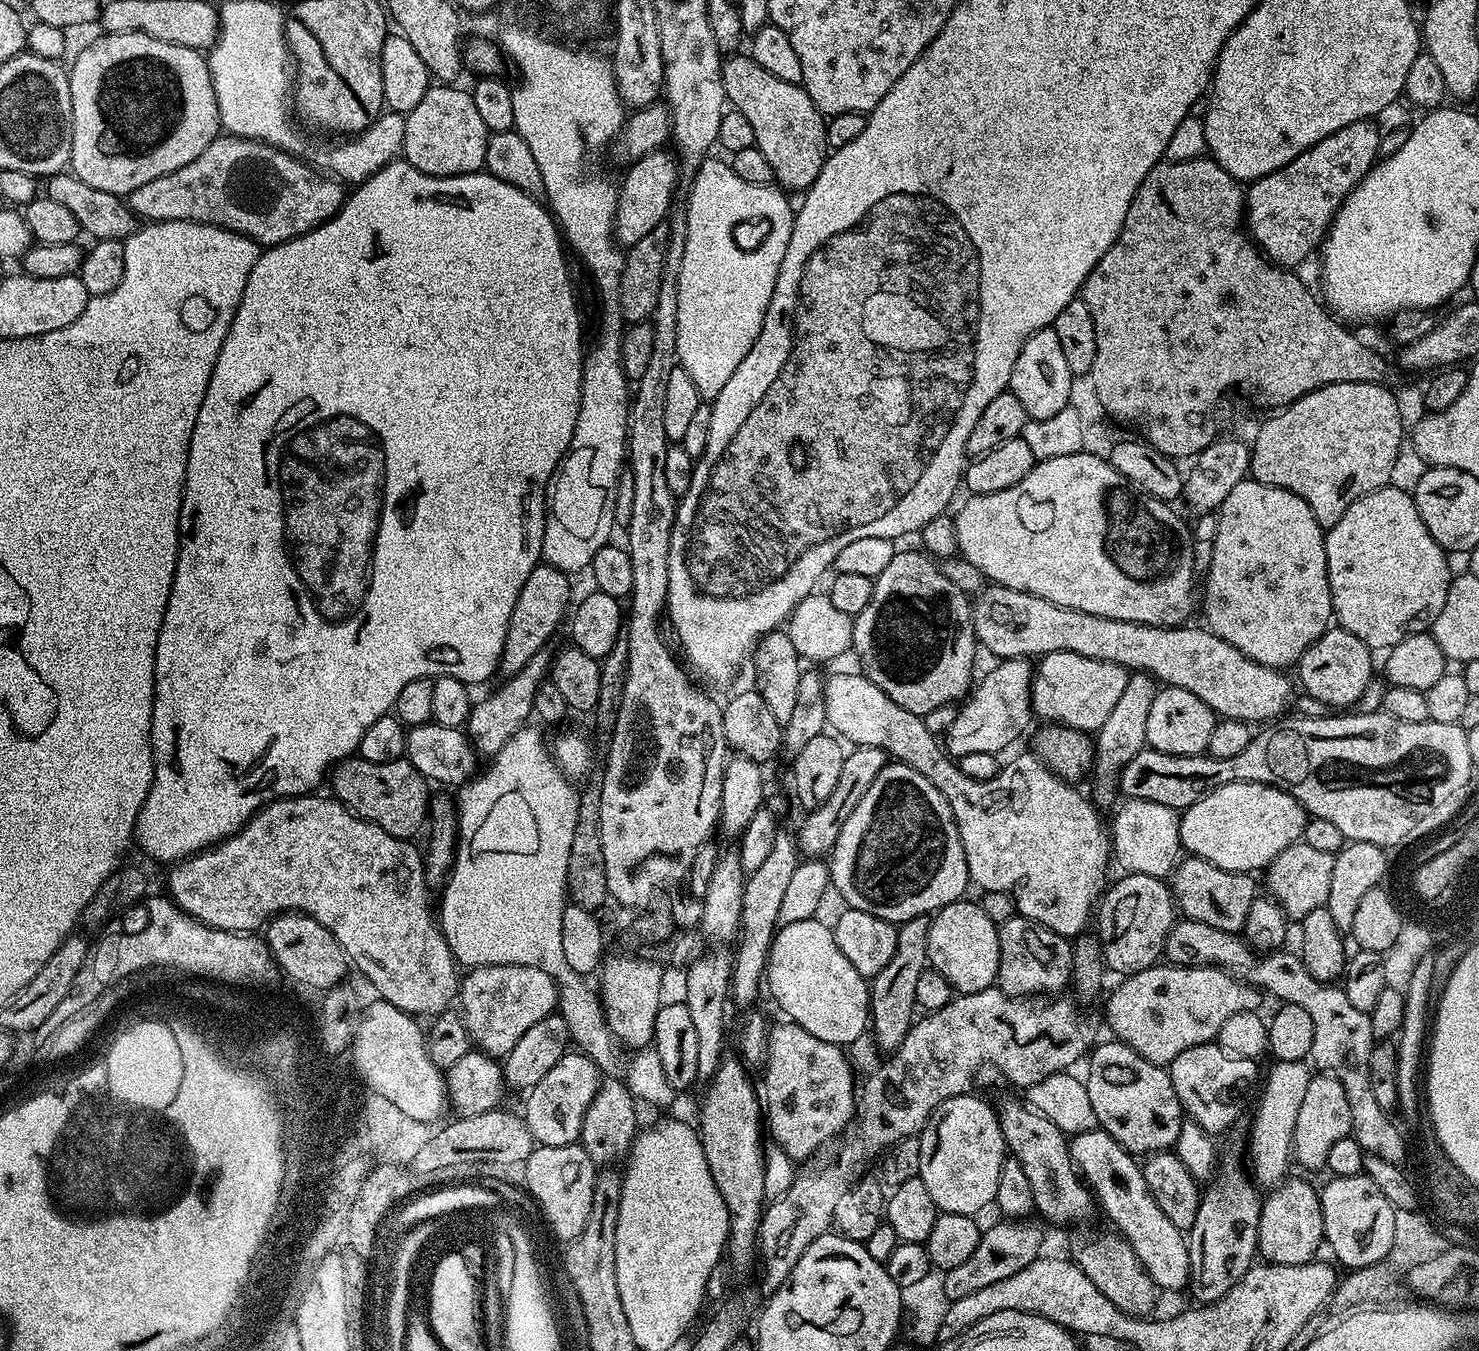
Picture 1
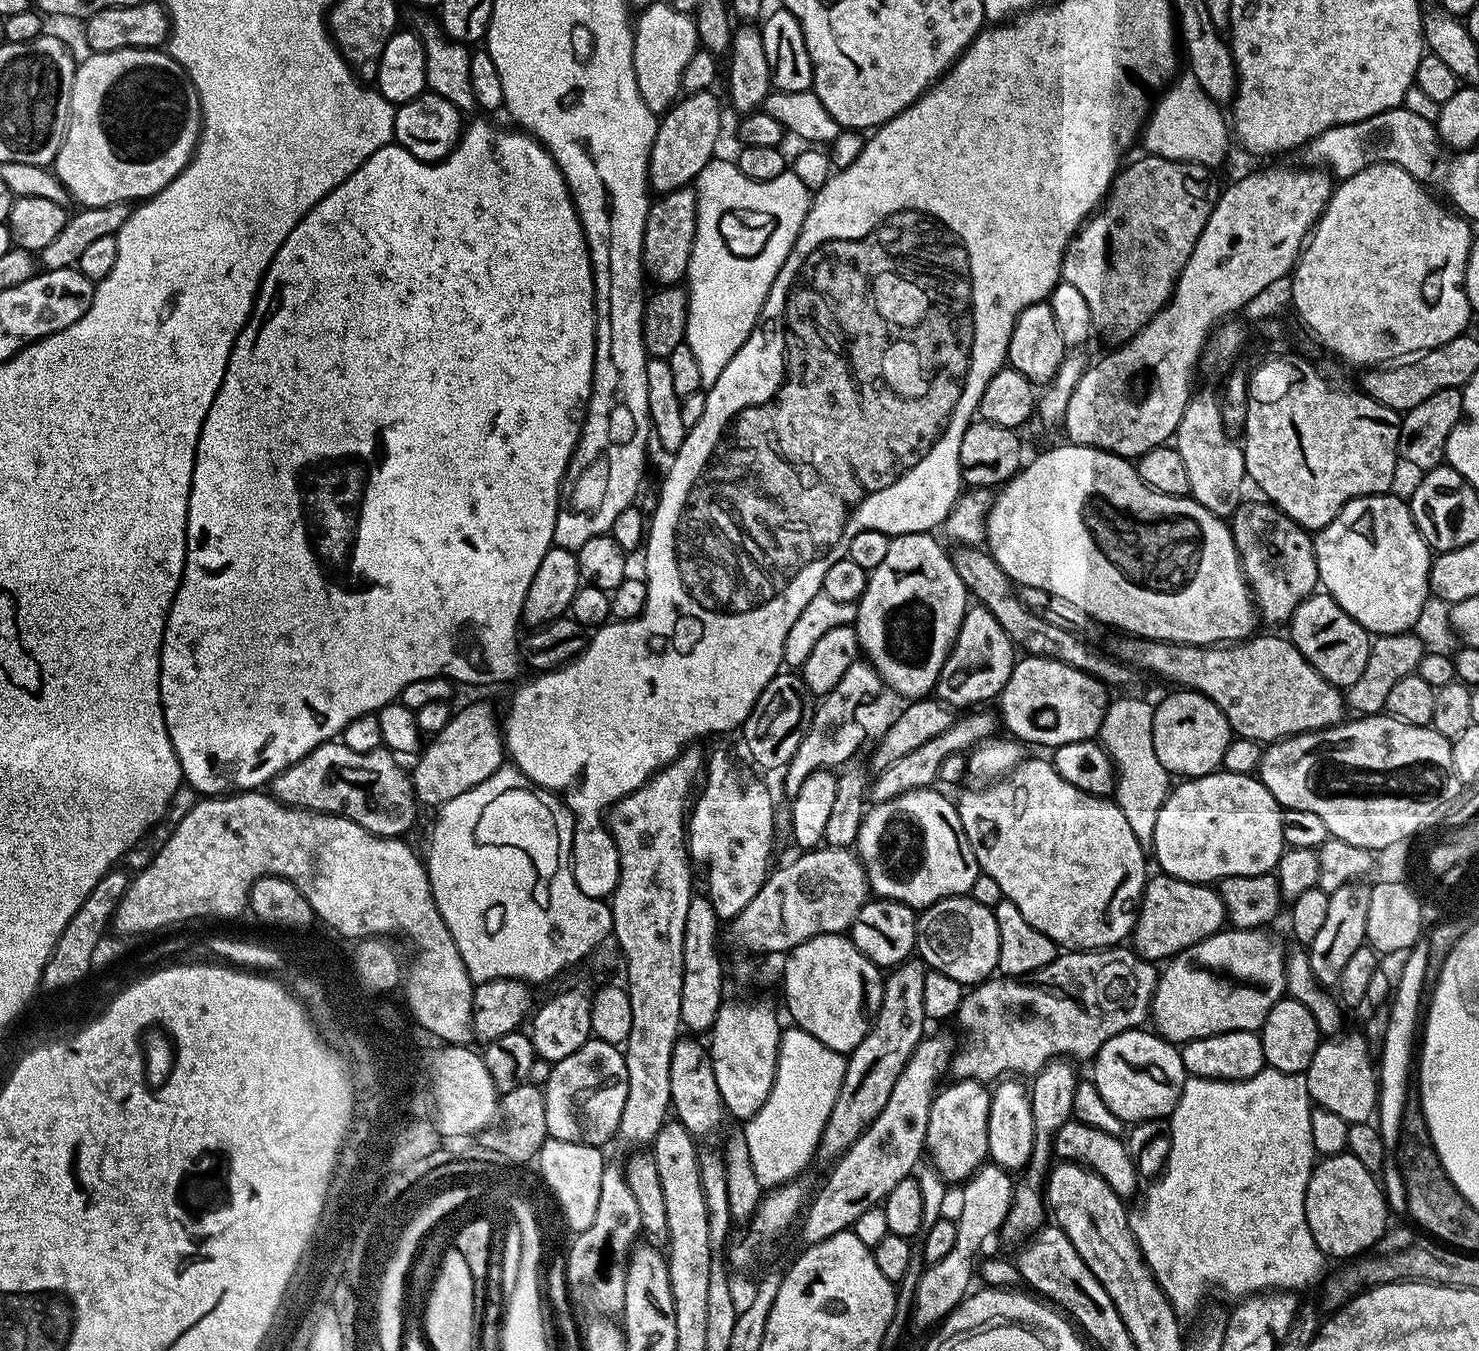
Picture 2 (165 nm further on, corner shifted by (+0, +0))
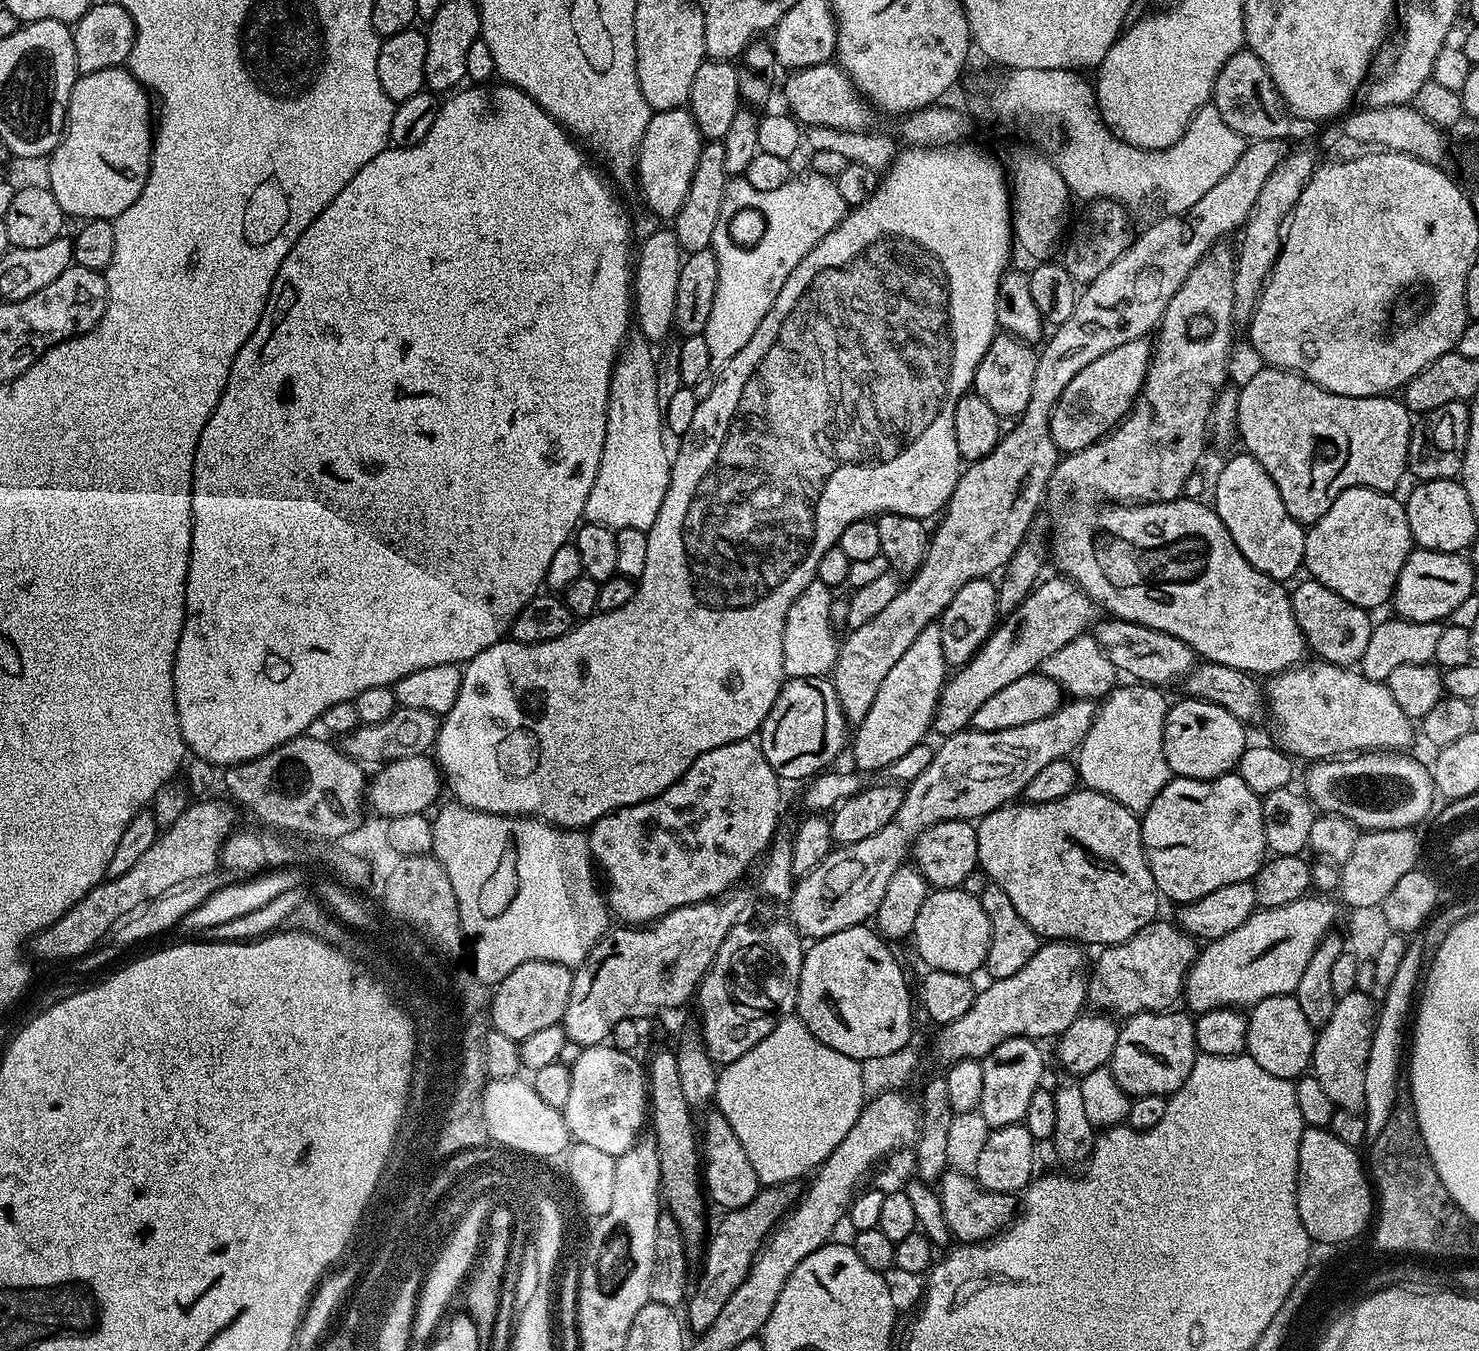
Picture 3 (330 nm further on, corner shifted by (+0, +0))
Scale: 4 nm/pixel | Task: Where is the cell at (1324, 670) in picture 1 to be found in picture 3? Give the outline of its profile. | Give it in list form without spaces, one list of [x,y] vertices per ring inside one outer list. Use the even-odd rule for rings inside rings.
[[[1304,578],[1296,589],[1291,589],[1290,595],[1294,618],[1304,636],[1305,645],[1311,651],[1313,648],[1315,655],[1326,664],[1359,665],[1362,654],[1366,654],[1366,646],[1374,627],[1374,620],[1368,617],[1371,615],[1311,578]]]

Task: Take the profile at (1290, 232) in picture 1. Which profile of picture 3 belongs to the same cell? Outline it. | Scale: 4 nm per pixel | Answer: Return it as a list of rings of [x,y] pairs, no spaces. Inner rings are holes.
[[[1141,338],[1102,354],[1086,370],[1078,370],[1070,378],[1070,386],[1062,390],[1062,398],[1058,398],[1050,418],[1050,434],[1061,453],[1077,452],[1098,442],[1128,415],[1142,390],[1151,360],[1152,344]]]

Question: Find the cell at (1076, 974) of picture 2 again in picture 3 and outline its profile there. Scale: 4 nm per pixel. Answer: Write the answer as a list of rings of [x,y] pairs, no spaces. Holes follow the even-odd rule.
[[[1157,918],[1125,944],[1113,944],[1101,952],[1104,953],[1097,960],[1095,957],[1090,968],[1087,1003],[1113,1017],[1127,1018],[1177,1007],[1184,995],[1184,980],[1198,955],[1198,941],[1189,932],[1183,932],[1179,923]]]

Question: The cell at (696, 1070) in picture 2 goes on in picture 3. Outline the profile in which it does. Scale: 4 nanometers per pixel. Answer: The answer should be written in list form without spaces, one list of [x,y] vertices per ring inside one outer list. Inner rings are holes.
[[[712,1110],[704,1120],[702,1164],[707,1197],[712,1204],[716,1203],[725,1213],[737,1211],[740,1207],[746,1206],[761,1192],[760,1179],[758,1174],[754,1174],[754,1165],[750,1163],[746,1149],[742,1147],[742,1142],[738,1142],[738,1134],[734,1134],[730,1122],[726,1122],[726,1118],[719,1110]]]

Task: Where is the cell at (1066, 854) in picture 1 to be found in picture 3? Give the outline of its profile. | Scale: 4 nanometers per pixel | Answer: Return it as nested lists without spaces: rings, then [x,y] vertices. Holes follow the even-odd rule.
[[[1081,787],[1060,800],[1046,802],[1045,804],[1009,802],[1003,804],[1001,808],[995,808],[990,814],[979,817],[975,829],[978,838],[979,871],[986,873],[991,883],[998,885],[1002,890],[1006,890],[1010,902],[1014,902],[1014,910],[1018,910],[1018,914],[1022,914],[1026,926],[1034,929],[1037,936],[1045,941],[1070,940],[1081,946],[1089,946],[1088,944],[1100,944],[1099,946],[1125,944],[1134,934],[1138,934],[1138,930],[1142,930],[1147,924],[1157,919],[1156,907],[1162,903],[1162,900],[1157,893],[1154,878],[1150,874],[1148,857],[1144,854],[1144,840],[1140,836],[1140,820],[1137,813],[1118,802],[1114,802],[1114,798],[1110,798],[1106,794]]]

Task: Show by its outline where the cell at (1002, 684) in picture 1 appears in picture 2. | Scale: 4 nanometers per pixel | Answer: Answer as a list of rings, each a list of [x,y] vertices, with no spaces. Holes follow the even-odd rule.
[[[972,710],[961,718],[953,719],[952,725],[948,727],[942,734],[938,734],[938,738],[930,738],[930,742],[925,742],[923,746],[918,746],[918,750],[913,750],[910,754],[906,754],[903,758],[898,758],[898,762],[890,762],[890,766],[879,769],[875,773],[875,778],[870,784],[870,796],[877,804],[886,802],[890,798],[896,798],[898,794],[904,794],[910,790],[918,790],[919,788],[930,788],[937,783],[939,767],[942,762],[951,755],[960,753],[967,754],[986,740],[991,740],[997,735],[996,724],[998,728],[998,720],[995,715],[992,716],[988,710]]]

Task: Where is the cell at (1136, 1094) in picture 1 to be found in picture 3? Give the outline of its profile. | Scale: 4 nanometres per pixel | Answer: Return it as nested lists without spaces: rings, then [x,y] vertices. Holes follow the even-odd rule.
[[[1187,1011],[1143,1012],[1120,1024],[1110,1069],[1127,1097],[1167,1098],[1184,1085],[1197,1055],[1196,1021]]]

